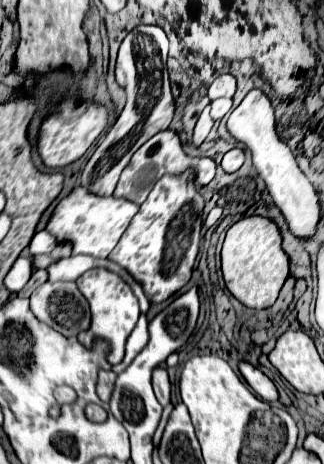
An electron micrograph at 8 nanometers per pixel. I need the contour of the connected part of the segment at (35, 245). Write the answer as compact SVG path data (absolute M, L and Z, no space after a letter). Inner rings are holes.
M40 231L34 235L34 239L30 243L30 253L32 255L48 255L48 253L52 253L52 249L56 245L58 245L58 241L48 231Z

